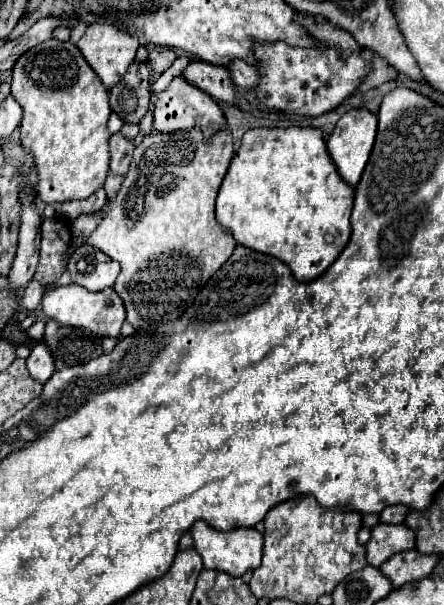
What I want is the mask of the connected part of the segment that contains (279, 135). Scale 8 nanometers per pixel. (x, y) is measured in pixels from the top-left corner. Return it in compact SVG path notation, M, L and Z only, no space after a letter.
M253 128L247 130L225 180L219 188L215 203L215 214L223 230L231 232L237 244L259 250L285 262L299 282L319 278L341 254L351 238L351 208L353 188L341 182L319 128Z

